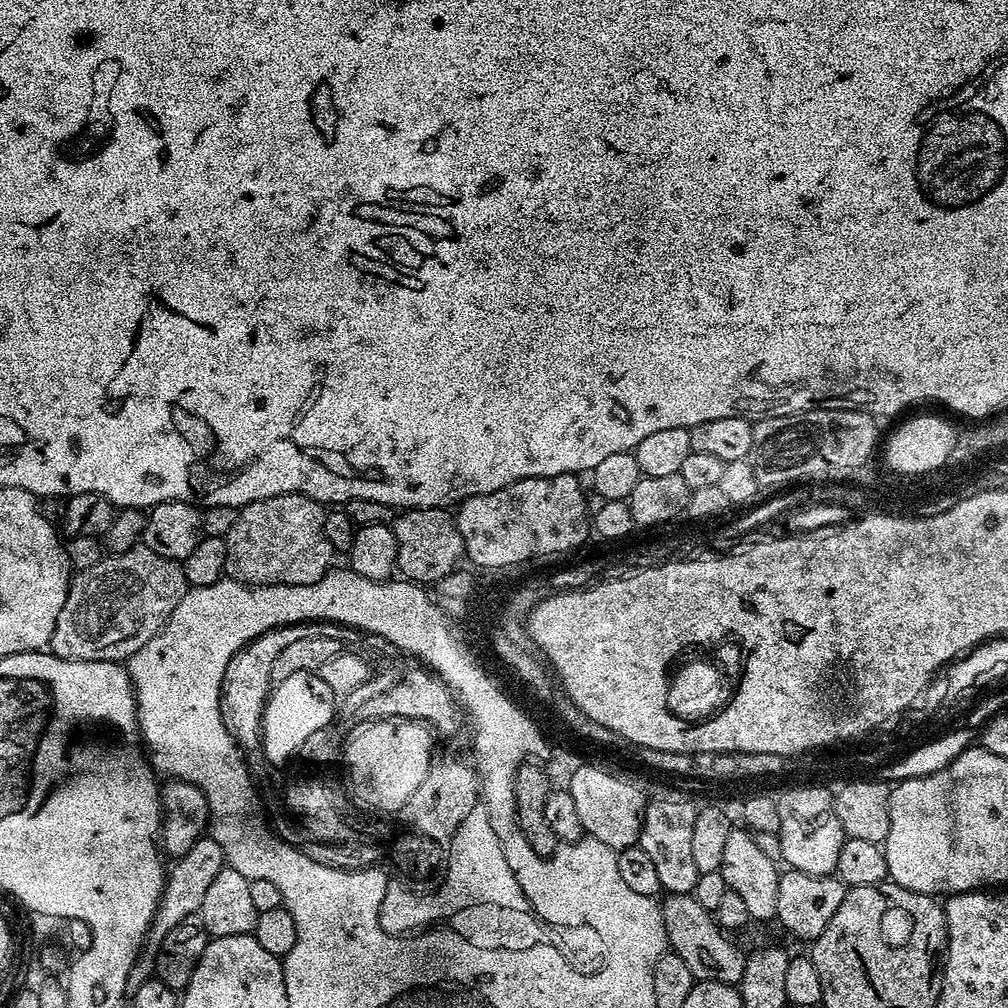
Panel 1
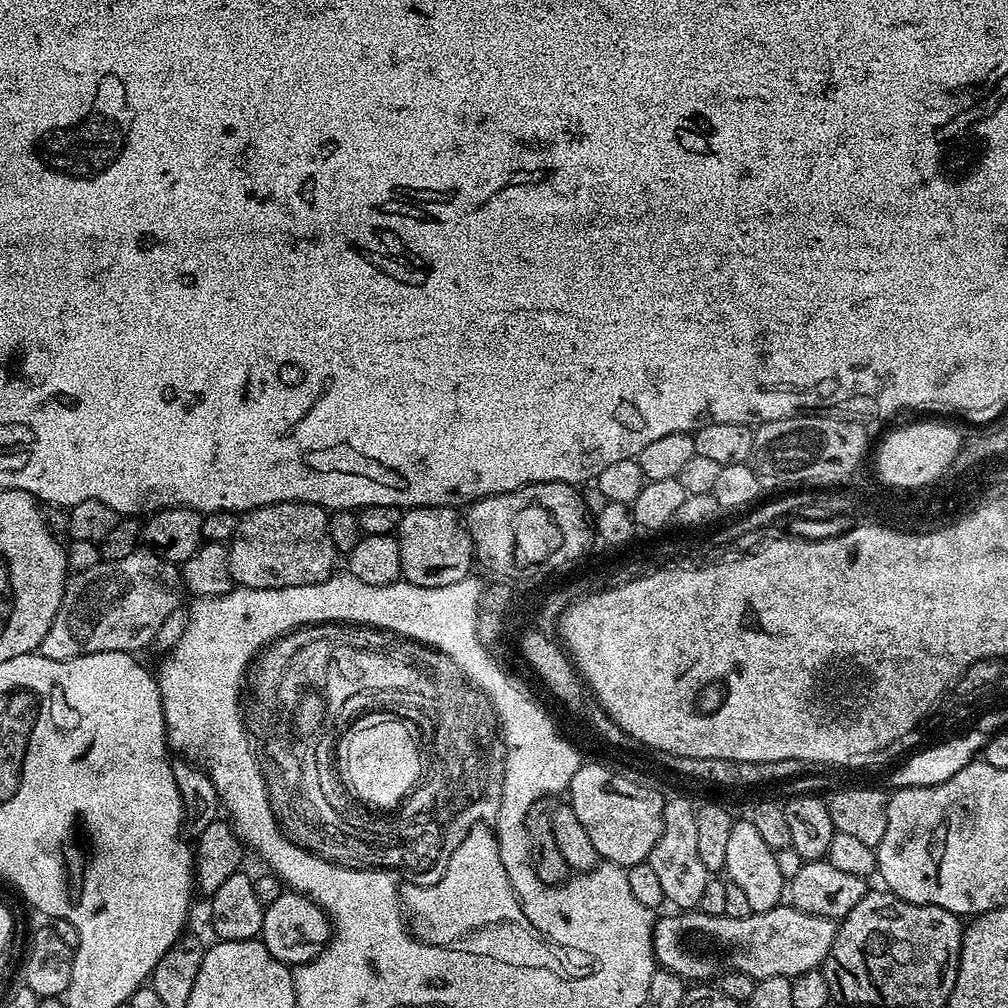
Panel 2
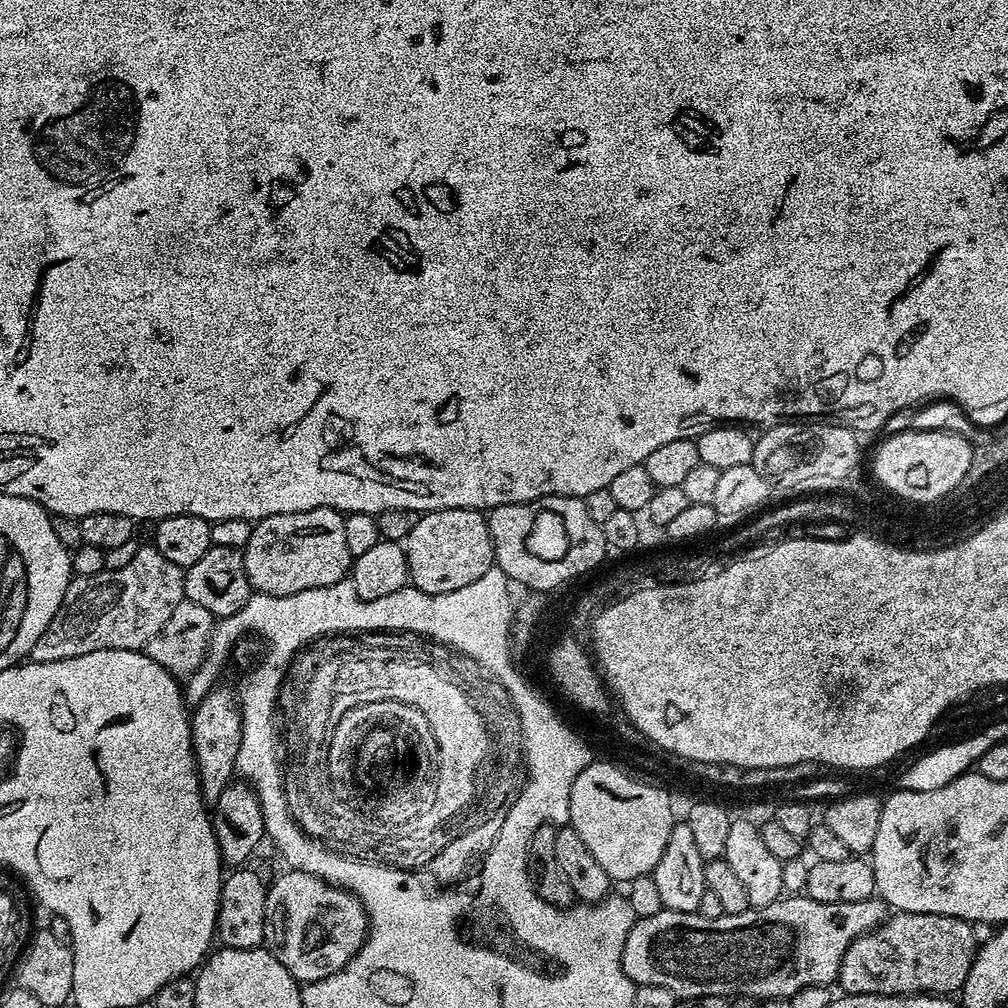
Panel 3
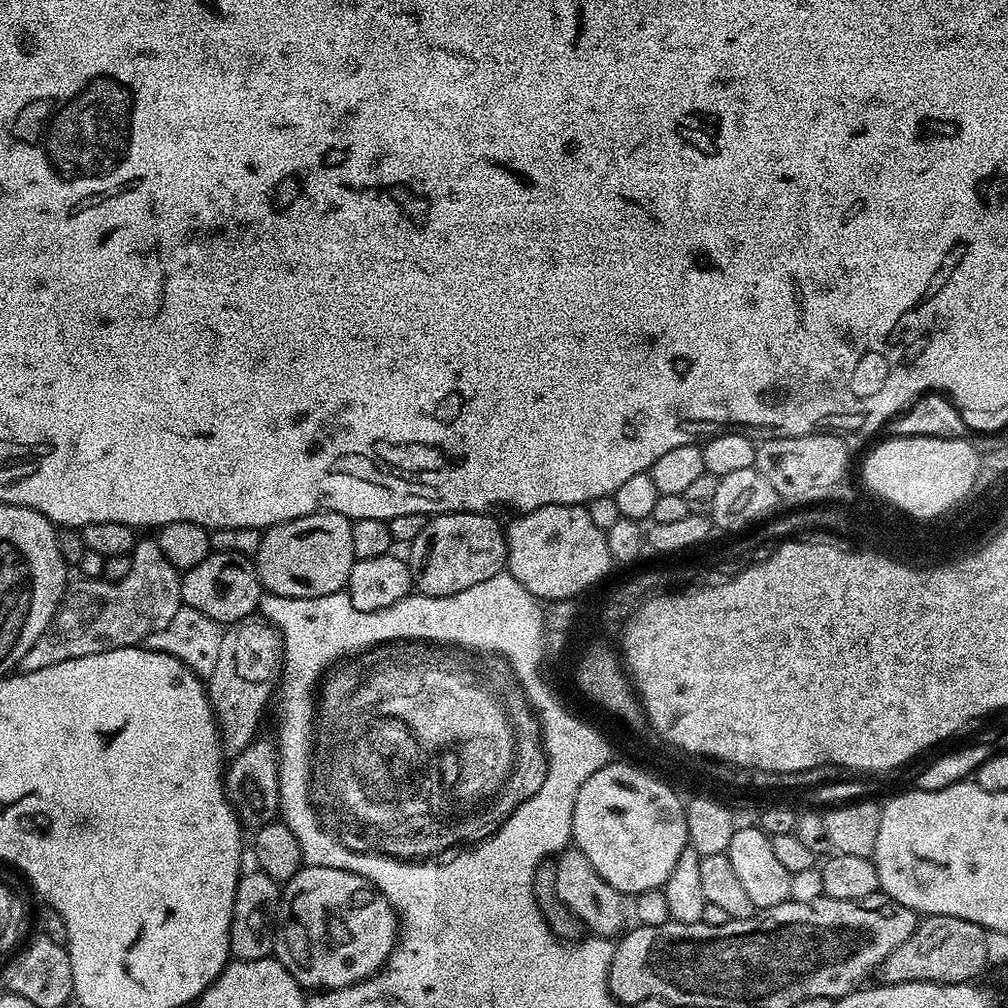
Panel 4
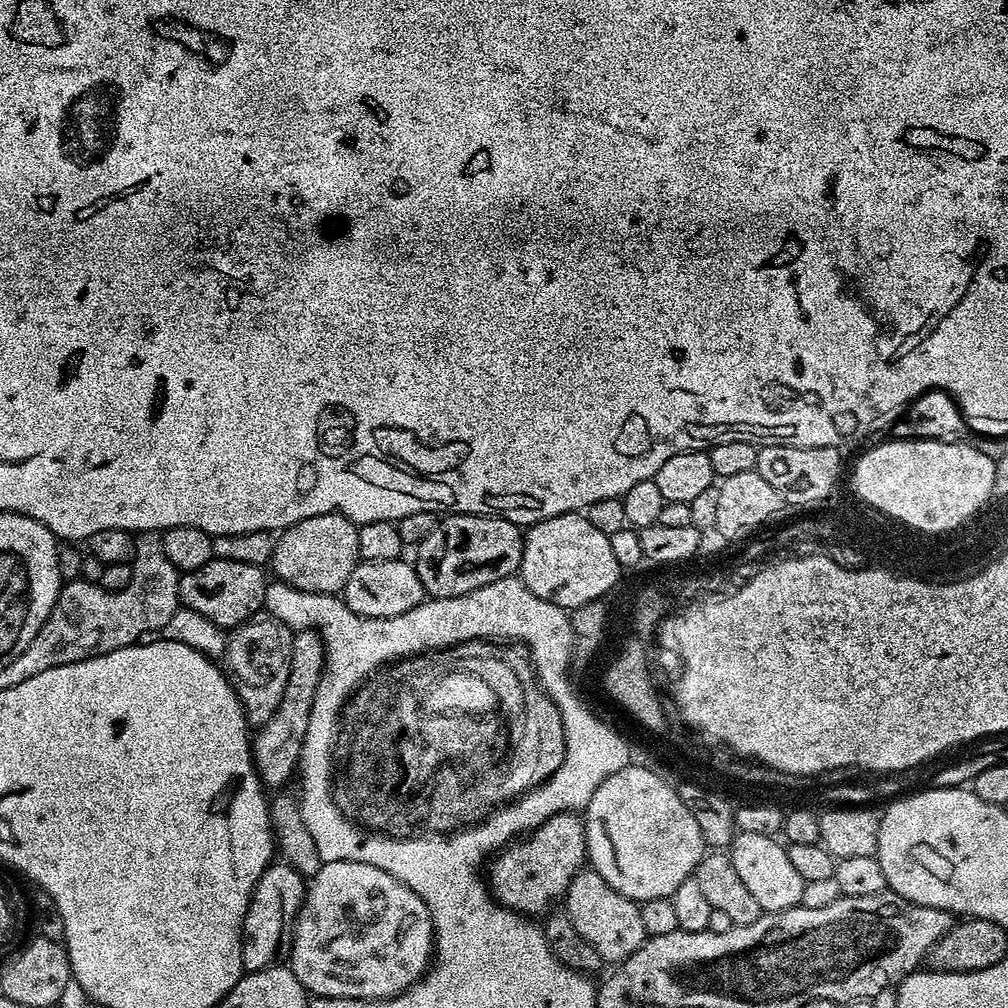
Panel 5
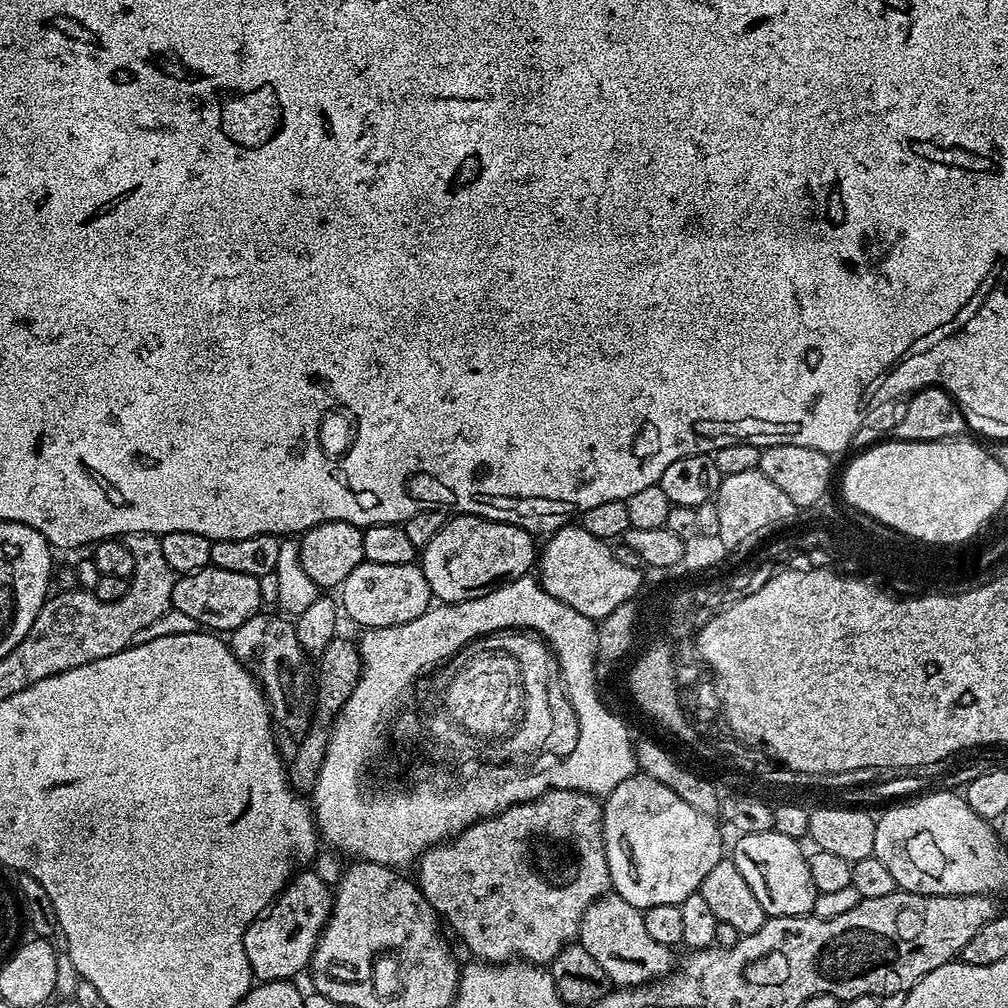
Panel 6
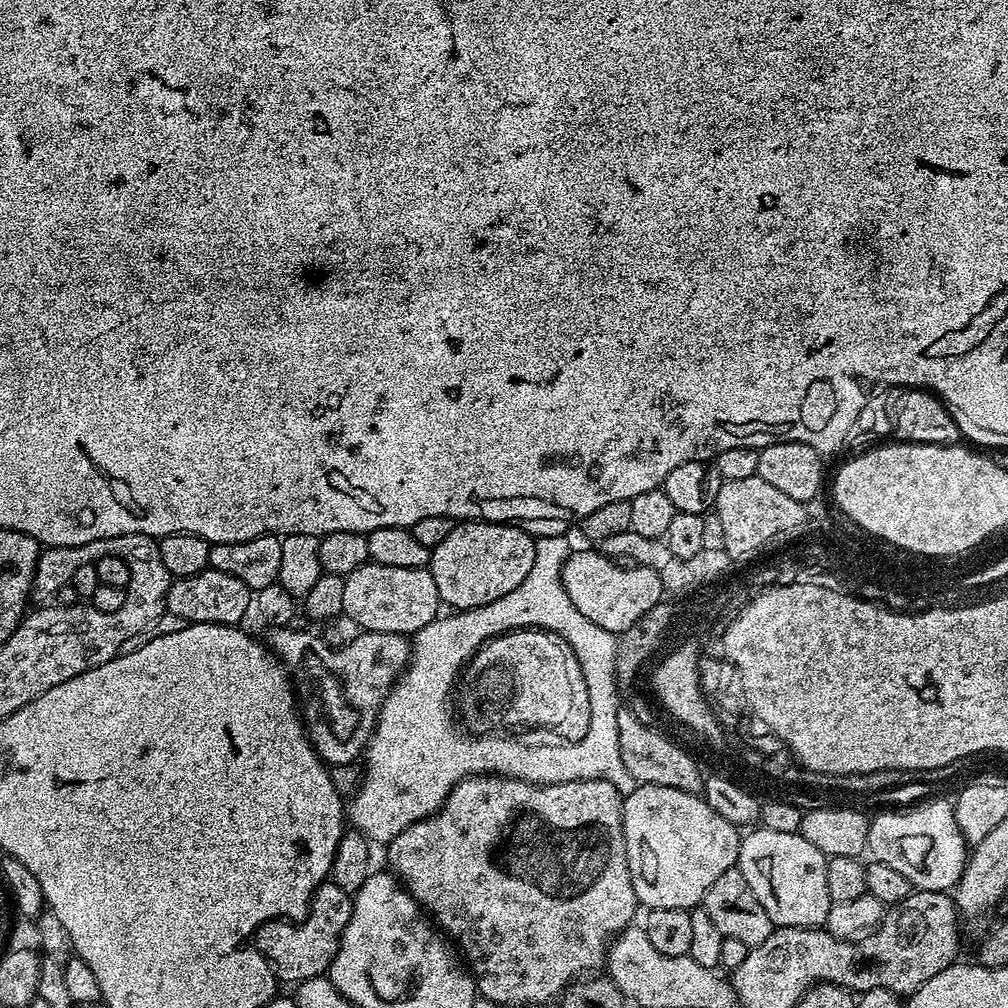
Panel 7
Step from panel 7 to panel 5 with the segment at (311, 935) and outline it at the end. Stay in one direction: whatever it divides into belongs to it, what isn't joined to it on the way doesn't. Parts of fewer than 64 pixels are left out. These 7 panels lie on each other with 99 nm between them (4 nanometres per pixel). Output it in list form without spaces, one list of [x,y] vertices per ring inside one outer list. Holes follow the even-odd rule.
[[[273,862],[258,878],[242,926],[242,962],[245,972],[257,972],[277,963],[280,952],[287,953],[292,943],[292,928],[304,904],[306,878],[285,862]]]

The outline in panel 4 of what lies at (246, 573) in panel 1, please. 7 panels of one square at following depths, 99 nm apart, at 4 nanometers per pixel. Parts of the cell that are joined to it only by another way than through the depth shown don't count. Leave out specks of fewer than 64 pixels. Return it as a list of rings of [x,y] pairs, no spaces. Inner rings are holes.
[[[312,512],[308,516],[263,529],[254,557],[261,589],[265,593],[286,598],[322,598],[326,594],[345,591],[350,570],[356,562],[352,521],[337,512]]]

